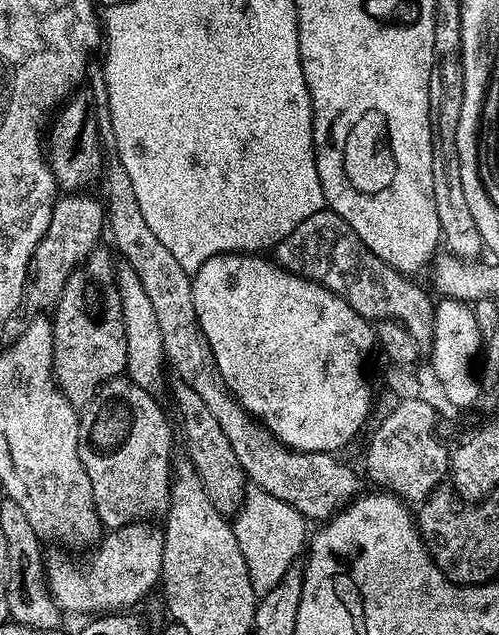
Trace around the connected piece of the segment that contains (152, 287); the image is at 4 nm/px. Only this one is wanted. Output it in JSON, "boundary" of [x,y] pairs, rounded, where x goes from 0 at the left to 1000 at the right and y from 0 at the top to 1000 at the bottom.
{"boundary":[[[232,252],[220,255],[220,261],[216,257],[208,263],[206,279],[198,287],[198,293],[210,298],[206,318],[214,326],[214,356],[220,364],[226,361],[226,381],[236,394],[232,398],[251,400],[248,411],[279,435],[279,447],[287,447],[287,460],[295,460],[295,468],[303,471],[303,485],[311,485],[311,504],[319,504],[319,523],[327,528],[329,554],[341,581],[345,584],[349,581],[355,589],[351,592],[405,625],[407,636],[413,636],[429,652],[439,674],[453,682],[455,693],[461,694],[463,706],[469,707],[471,718],[479,723],[493,754],[513,770],[541,775],[569,792],[583,794],[615,819],[657,820],[721,776],[725,767],[721,769],[723,759],[717,750],[695,732],[679,728],[673,723],[677,720],[661,710],[607,713],[603,709],[585,709],[579,702],[567,701],[531,671],[523,669],[515,660],[501,657],[493,646],[477,636],[475,627],[453,609],[445,587],[439,586],[439,576],[431,572],[429,554],[415,542],[413,524],[407,523],[391,498],[387,441],[381,427],[367,424],[359,417],[359,409],[351,409],[351,403],[343,403],[343,397],[327,391],[319,372],[311,372],[311,365],[295,359],[295,346],[287,346],[287,334],[279,334],[279,321],[271,315],[271,296],[263,296],[263,277],[255,277],[240,255]]]}

